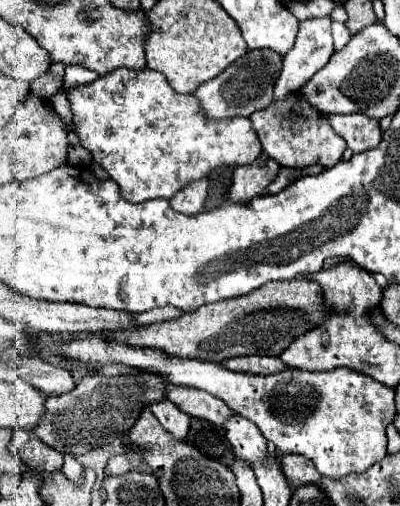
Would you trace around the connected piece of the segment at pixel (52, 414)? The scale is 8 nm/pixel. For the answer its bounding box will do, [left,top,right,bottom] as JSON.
[31,364,165,456]

